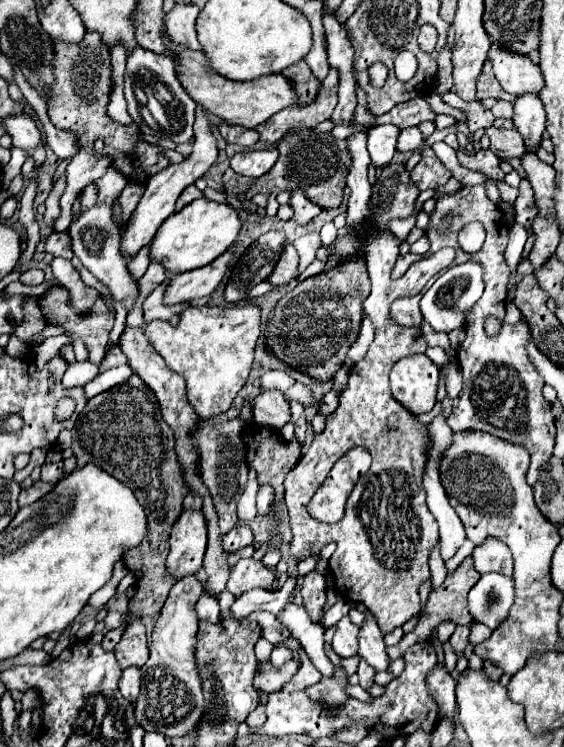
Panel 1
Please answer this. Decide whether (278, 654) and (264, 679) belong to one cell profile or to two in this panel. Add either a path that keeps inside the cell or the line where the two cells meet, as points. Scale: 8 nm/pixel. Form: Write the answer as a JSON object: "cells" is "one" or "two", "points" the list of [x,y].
{"cells":"two","points":[[270,665],[273,665],[276,669],[281,669],[283,668],[283,666],[285,666],[285,664],[288,664],[294,657]]}

